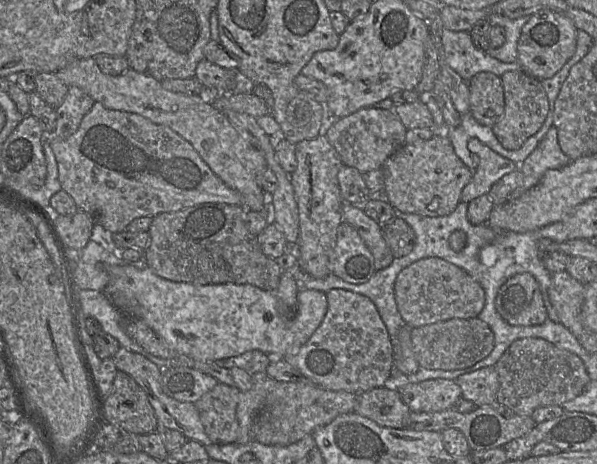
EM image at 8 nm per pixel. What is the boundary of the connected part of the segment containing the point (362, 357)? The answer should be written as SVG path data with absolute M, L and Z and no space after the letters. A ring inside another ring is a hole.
M331 289L326 296L328 307L320 326L304 345L283 359L325 389L343 390L354 394L384 386L395 390L395 382L391 381L391 376L396 371L394 344L375 304L368 297L345 289Z

